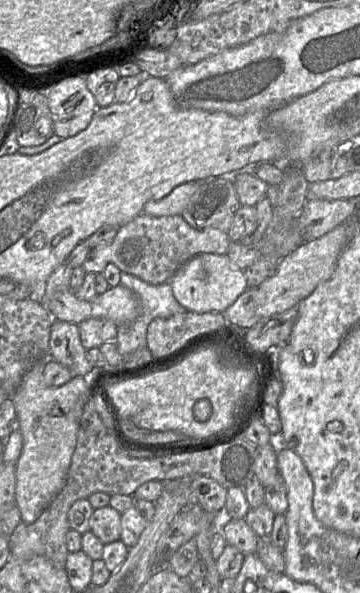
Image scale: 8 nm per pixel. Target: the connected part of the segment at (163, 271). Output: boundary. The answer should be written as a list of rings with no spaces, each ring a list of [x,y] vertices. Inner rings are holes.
[[[141,213],[120,227],[109,245],[93,248],[81,267],[86,273],[102,273],[112,263],[122,272],[159,285],[171,280],[175,272],[190,258],[202,253],[227,254],[230,244],[227,232],[215,228],[195,229],[181,215],[153,217]]]

